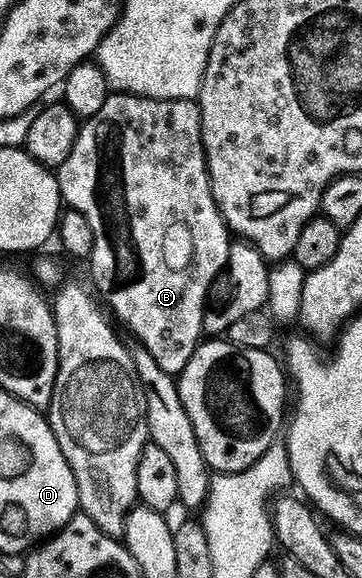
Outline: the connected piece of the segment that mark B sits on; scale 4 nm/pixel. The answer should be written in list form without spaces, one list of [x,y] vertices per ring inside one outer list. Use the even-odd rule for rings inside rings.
[[[110,93],[107,97],[106,115],[110,119],[118,119],[118,123],[126,123],[126,187],[130,187],[130,211],[133,211],[134,229],[138,239],[138,246],[142,248],[142,258],[146,263],[146,276],[142,283],[130,291],[122,291],[118,299],[114,299],[115,306],[112,310],[114,316],[138,338],[137,346],[143,351],[152,355],[152,361],[164,369],[166,375],[175,377],[182,374],[188,361],[198,351],[204,339],[202,326],[204,325],[207,299],[210,295],[210,288],[219,274],[226,270],[229,261],[229,251],[232,244],[232,232],[226,226],[221,212],[218,211],[217,203],[214,200],[210,188],[209,169],[206,165],[206,150],[202,144],[202,114],[197,102],[192,99],[145,99],[142,95],[128,95],[125,93]]]

